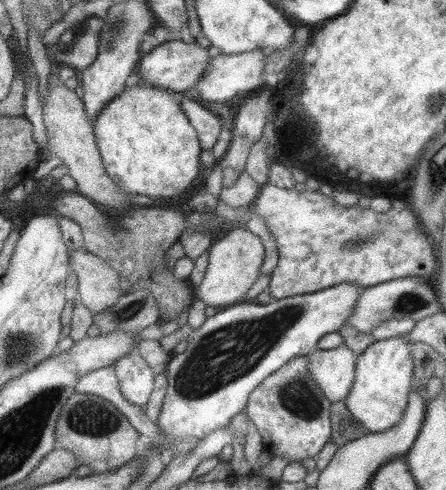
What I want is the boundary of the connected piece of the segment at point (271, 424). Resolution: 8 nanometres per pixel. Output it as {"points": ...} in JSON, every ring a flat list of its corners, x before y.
{"points":[[309,355,288,361,250,393,245,412,263,438,266,458,283,456,291,461,316,458,324,445,331,441,333,402,325,397,320,386,314,382,309,362]]}

